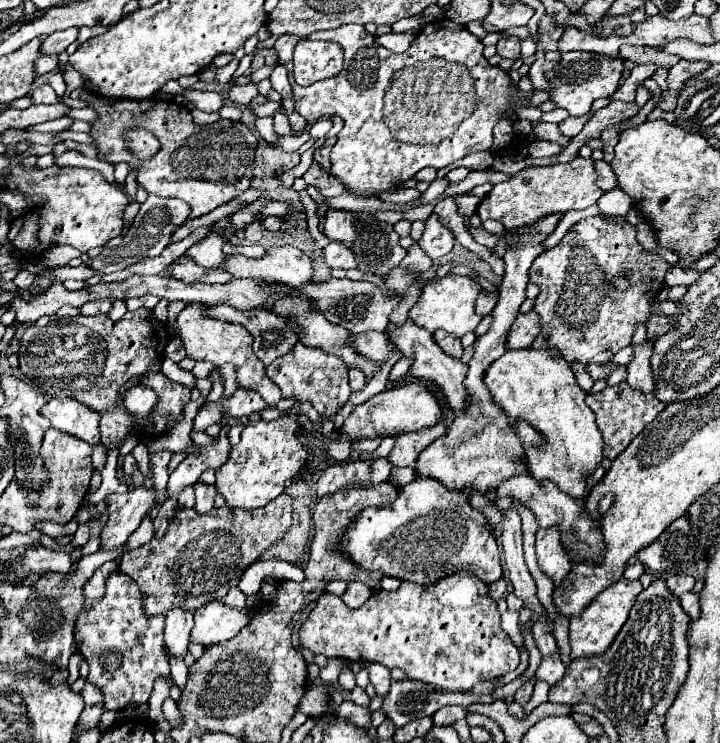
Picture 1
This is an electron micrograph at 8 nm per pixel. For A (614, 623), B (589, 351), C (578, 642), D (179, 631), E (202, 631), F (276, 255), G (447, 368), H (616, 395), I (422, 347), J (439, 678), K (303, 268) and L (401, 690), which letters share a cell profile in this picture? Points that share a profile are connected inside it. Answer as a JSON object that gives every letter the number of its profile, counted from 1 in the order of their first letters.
{"A":1,"B":2,"C":1,"D":3,"E":4,"F":5,"G":6,"H":7,"I":6,"J":8,"K":5,"L":9}

